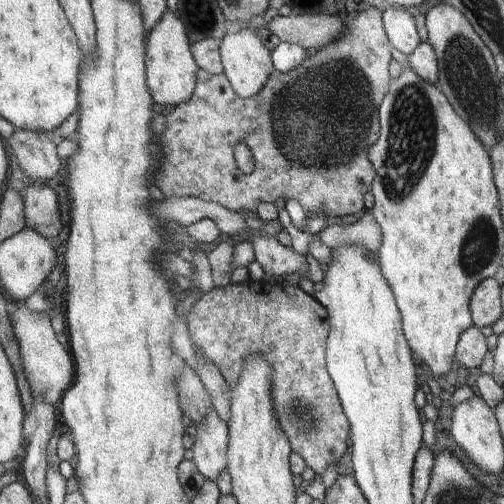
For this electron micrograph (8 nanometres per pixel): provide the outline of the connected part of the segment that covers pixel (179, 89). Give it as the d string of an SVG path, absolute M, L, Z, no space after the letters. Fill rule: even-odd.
M166 9L147 34L145 44L145 73L154 102L166 106L187 101L194 92L199 68L190 52L191 44L183 20Z

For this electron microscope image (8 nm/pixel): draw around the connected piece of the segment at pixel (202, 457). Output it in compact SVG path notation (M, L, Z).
M212 408L204 423L194 425L197 430L193 447L193 461L205 480L215 483L217 476L227 468L229 432L227 424Z

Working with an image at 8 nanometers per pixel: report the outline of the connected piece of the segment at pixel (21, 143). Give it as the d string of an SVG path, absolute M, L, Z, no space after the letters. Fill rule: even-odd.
M15 129L5 142L9 153L14 153L21 170L30 178L50 181L60 174L61 158L48 134Z

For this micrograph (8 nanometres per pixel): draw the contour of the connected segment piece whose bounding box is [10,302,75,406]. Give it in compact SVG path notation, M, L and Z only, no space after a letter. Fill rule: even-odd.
M16 303L13 318L10 317L13 333L19 347L19 359L25 372L25 379L34 401L44 401L54 406L74 383L75 368L71 353L64 349L64 343L57 339L56 333L50 325L51 313L37 313L25 304Z

